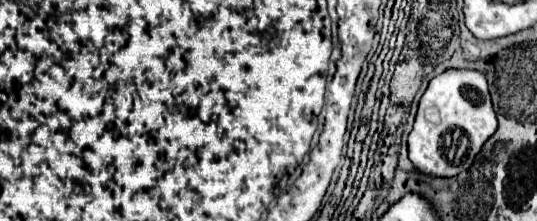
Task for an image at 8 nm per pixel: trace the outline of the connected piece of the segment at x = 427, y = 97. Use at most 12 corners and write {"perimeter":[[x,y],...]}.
{"perimeter":[[484,74],[430,80],[408,134],[422,174],[458,176],[498,120]]}

